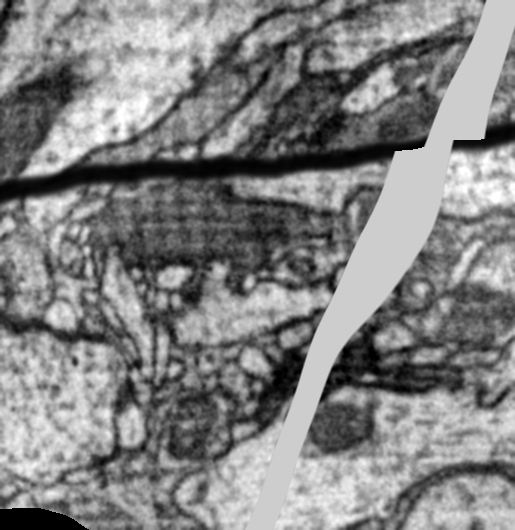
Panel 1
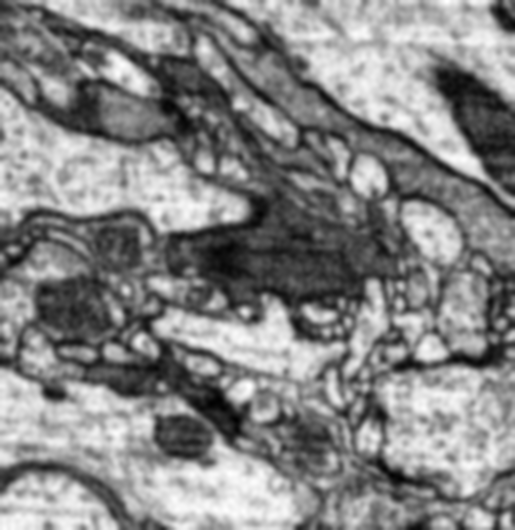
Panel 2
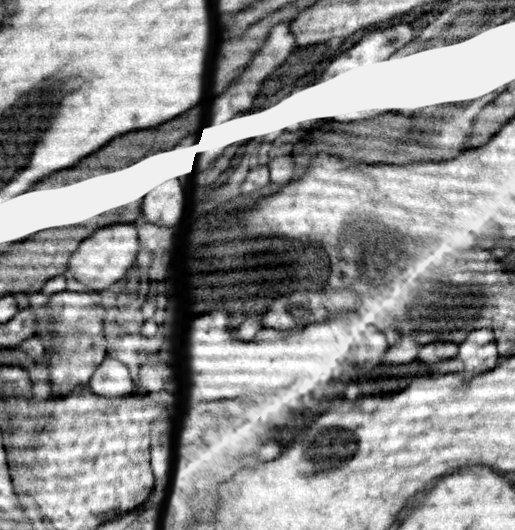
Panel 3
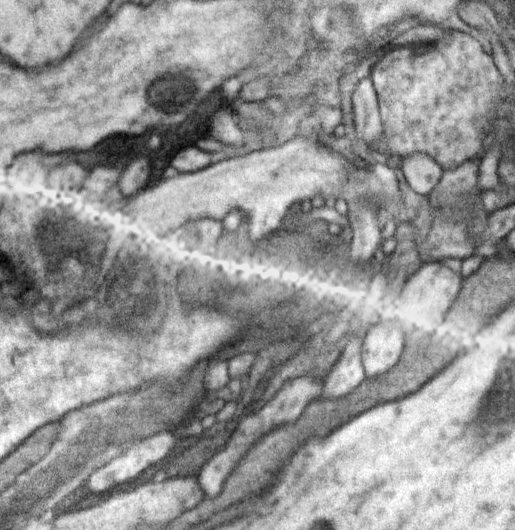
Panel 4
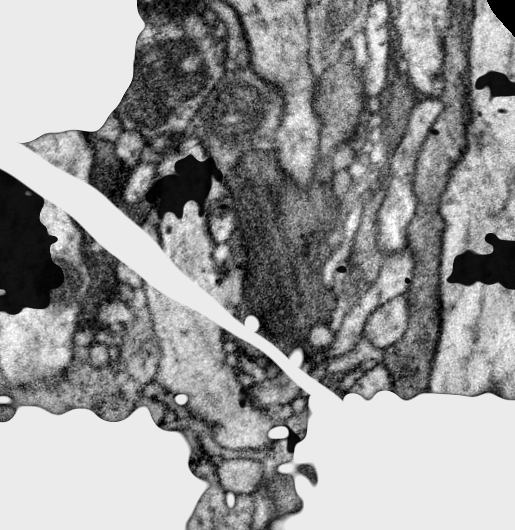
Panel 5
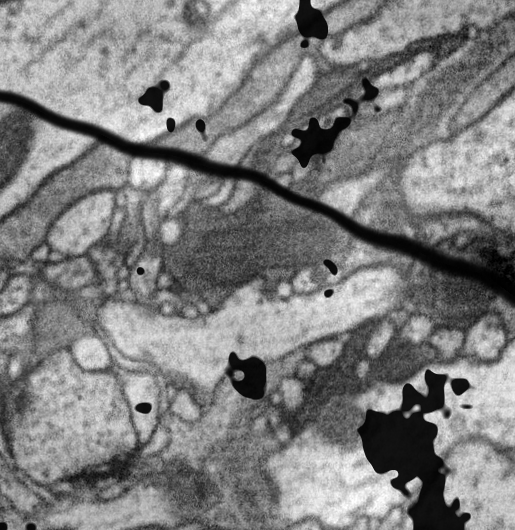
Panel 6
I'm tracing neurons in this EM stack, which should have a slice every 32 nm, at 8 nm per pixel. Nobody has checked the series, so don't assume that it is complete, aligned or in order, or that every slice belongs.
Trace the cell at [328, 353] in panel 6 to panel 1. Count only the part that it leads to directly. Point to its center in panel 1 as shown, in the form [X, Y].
[293, 336]

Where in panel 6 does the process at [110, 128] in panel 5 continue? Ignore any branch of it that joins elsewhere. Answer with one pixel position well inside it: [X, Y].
[448, 343]

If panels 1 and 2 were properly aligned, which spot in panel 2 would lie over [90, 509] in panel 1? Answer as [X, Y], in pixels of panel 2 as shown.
[408, 522]

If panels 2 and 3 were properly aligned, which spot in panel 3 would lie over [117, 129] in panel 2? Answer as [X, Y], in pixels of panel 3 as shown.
[384, 154]

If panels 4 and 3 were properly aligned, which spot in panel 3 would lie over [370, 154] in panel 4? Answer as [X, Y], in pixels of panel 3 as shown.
[164, 399]

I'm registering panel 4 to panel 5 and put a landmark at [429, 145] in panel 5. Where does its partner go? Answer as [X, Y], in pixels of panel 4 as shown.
[245, 460]

